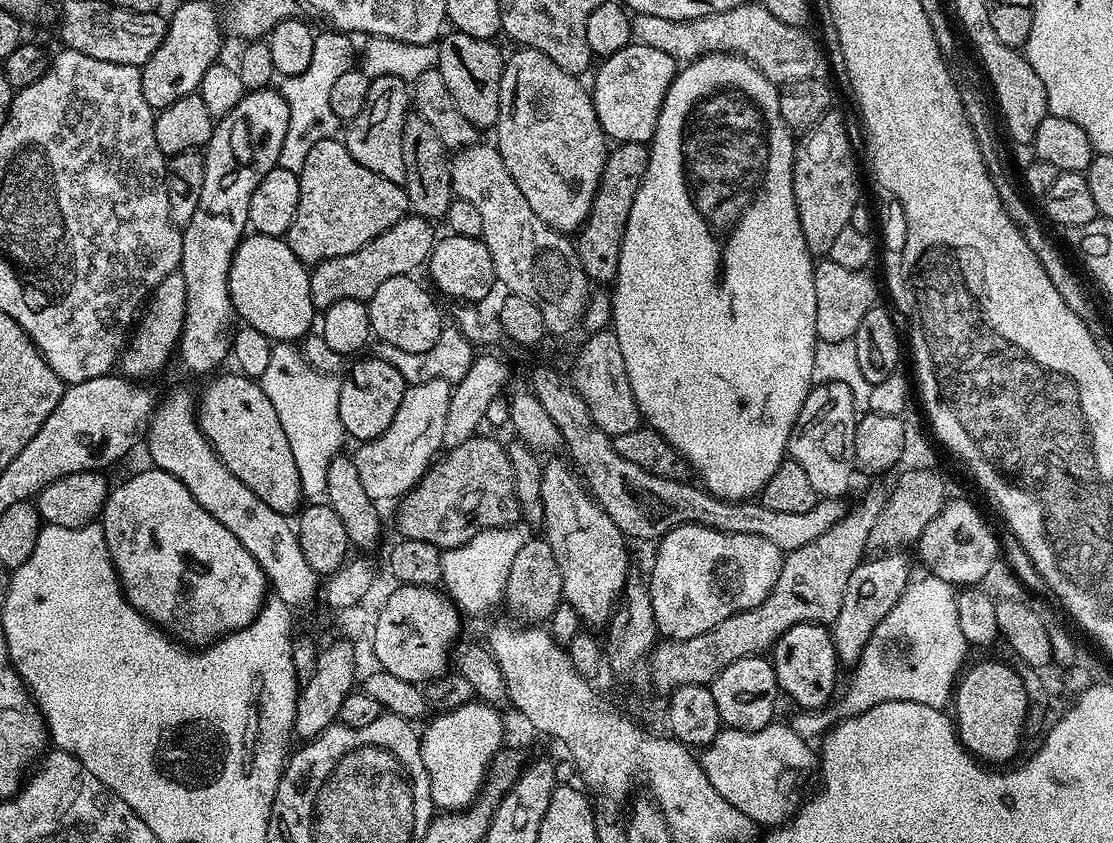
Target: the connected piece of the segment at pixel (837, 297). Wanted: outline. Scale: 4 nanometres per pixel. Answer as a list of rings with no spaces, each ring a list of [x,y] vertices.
[[[824,258],[813,267],[814,298],[816,299],[816,339],[826,342],[842,342],[855,337],[866,310],[877,307],[876,284],[871,271],[859,268],[846,270],[838,262]]]

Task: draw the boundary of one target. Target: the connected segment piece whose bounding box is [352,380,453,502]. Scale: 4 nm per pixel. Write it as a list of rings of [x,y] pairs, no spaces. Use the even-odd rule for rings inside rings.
[[[444,380],[407,385],[402,406],[398,406],[398,414],[394,414],[394,422],[390,422],[388,429],[378,438],[363,441],[357,447],[360,449],[354,452],[352,461],[358,466],[358,478],[372,500],[399,501],[420,483],[444,443],[443,432],[452,389],[453,385]]]

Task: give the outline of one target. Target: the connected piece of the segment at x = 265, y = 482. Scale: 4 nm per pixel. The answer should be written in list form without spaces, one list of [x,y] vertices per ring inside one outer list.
[[[235,375],[218,377],[198,396],[200,429],[234,478],[250,486],[250,490],[270,506],[270,510],[291,517],[301,511],[300,500],[305,499],[305,494],[298,478],[298,466],[294,466],[294,454],[290,451],[286,430],[282,430],[282,422],[278,422],[274,402],[266,398],[259,383],[251,376]]]

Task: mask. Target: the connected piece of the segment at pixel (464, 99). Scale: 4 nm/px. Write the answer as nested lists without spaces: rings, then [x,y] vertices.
[[[452,30],[439,41],[438,67],[442,82],[446,82],[446,90],[450,90],[458,110],[462,110],[462,115],[466,117],[466,122],[470,122],[478,130],[495,129],[498,122],[500,83],[505,59],[505,53],[500,53],[496,42],[470,38],[470,34]]]

